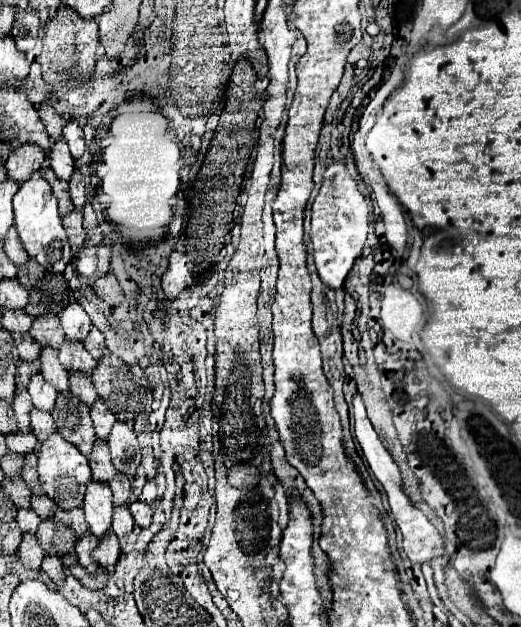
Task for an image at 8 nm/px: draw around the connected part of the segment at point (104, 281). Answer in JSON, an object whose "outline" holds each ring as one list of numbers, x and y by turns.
{"outline":[[109,272,107,276,103,276,103,278,99,278,99,280,93,284,93,290,95,290,95,294,97,294,105,304,109,304,111,308,115,308,115,306,119,306,119,304,123,302,123,290,121,290,117,278,115,278,111,272]]}

